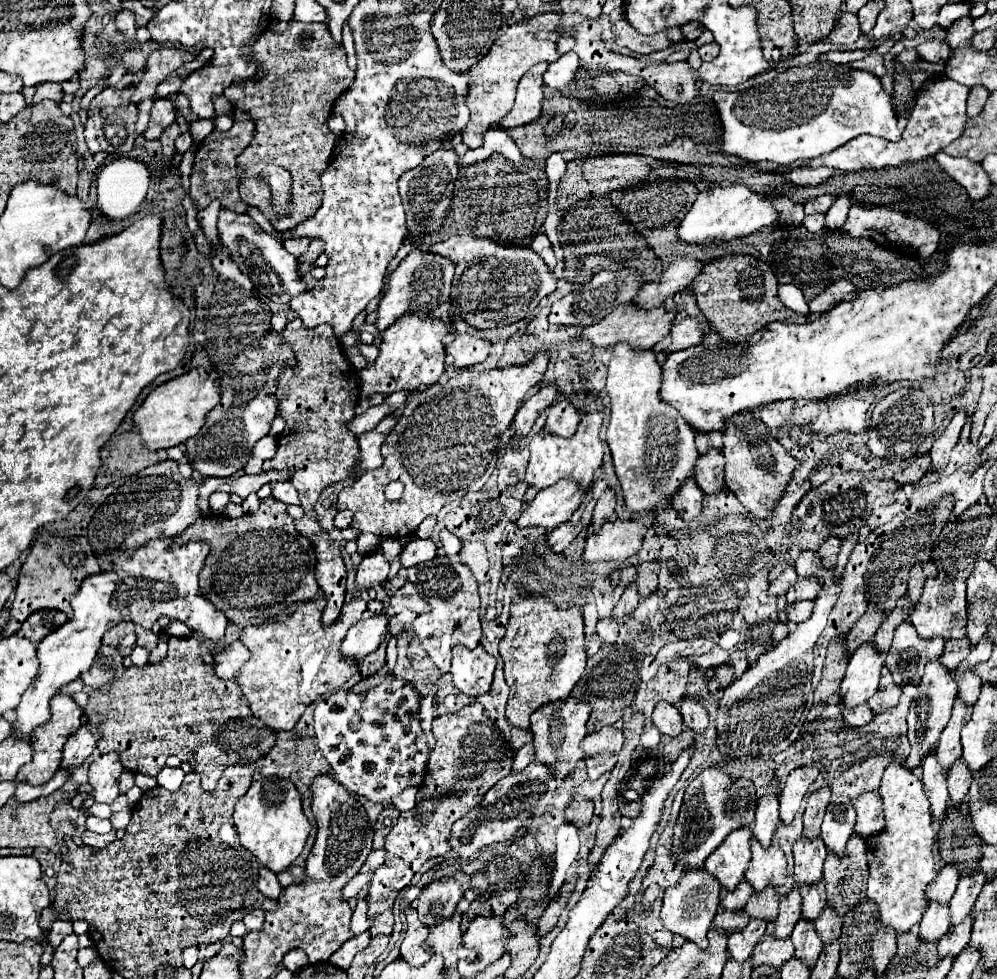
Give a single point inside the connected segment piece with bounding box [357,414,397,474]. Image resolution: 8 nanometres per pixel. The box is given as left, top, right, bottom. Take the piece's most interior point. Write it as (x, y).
(370, 459)

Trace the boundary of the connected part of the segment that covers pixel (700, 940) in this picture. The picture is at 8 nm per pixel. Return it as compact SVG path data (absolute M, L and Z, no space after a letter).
M705 870L685 872L677 884L673 884L665 890L663 908L661 908L661 918L663 918L665 928L695 942L699 948L705 948L709 944L707 932L709 932L713 918L717 914L717 908L719 908L719 890L721 890L719 880L715 876L709 876L709 872L705 872Z

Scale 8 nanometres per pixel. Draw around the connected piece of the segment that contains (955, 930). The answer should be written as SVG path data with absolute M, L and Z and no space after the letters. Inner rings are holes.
M967 916L961 924L951 926L949 932L939 940L939 948L937 948L939 956L947 956L947 954L957 956L969 944L971 926L973 926L973 916Z

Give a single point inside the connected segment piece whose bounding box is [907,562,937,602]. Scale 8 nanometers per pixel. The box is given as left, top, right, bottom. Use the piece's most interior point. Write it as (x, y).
(919, 573)

